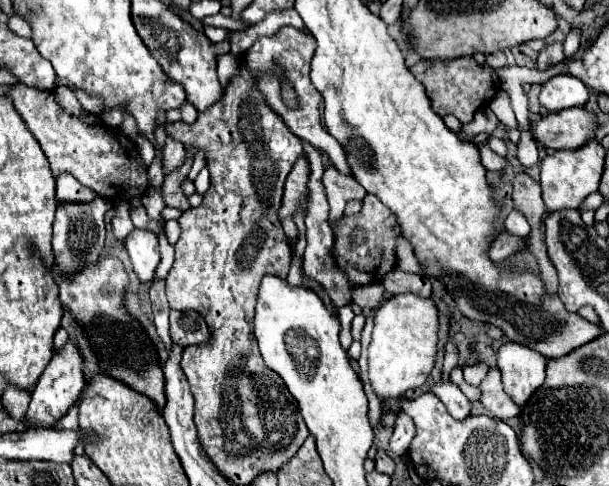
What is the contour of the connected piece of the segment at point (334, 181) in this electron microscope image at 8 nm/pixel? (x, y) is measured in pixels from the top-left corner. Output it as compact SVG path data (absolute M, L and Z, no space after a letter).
M328 166L324 172L324 188L326 188L328 202L330 202L328 222L332 228L343 216L348 200L354 200L354 198L362 200L368 194L362 186L358 186L358 182L354 182L352 176L338 172L334 166Z

